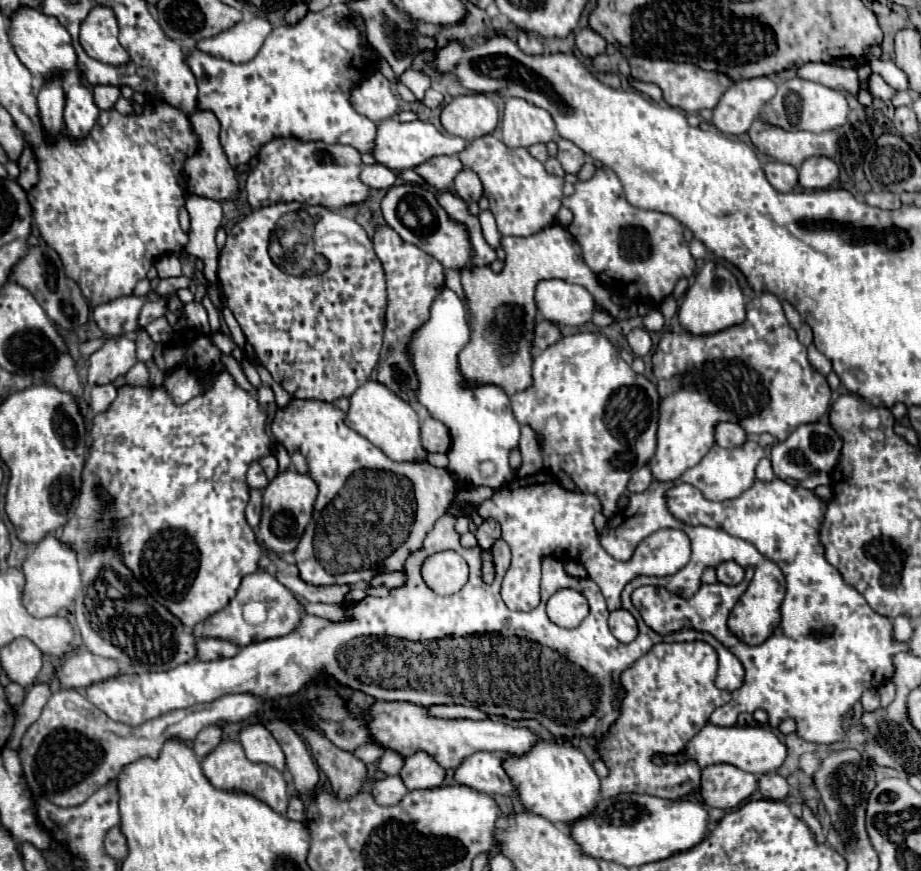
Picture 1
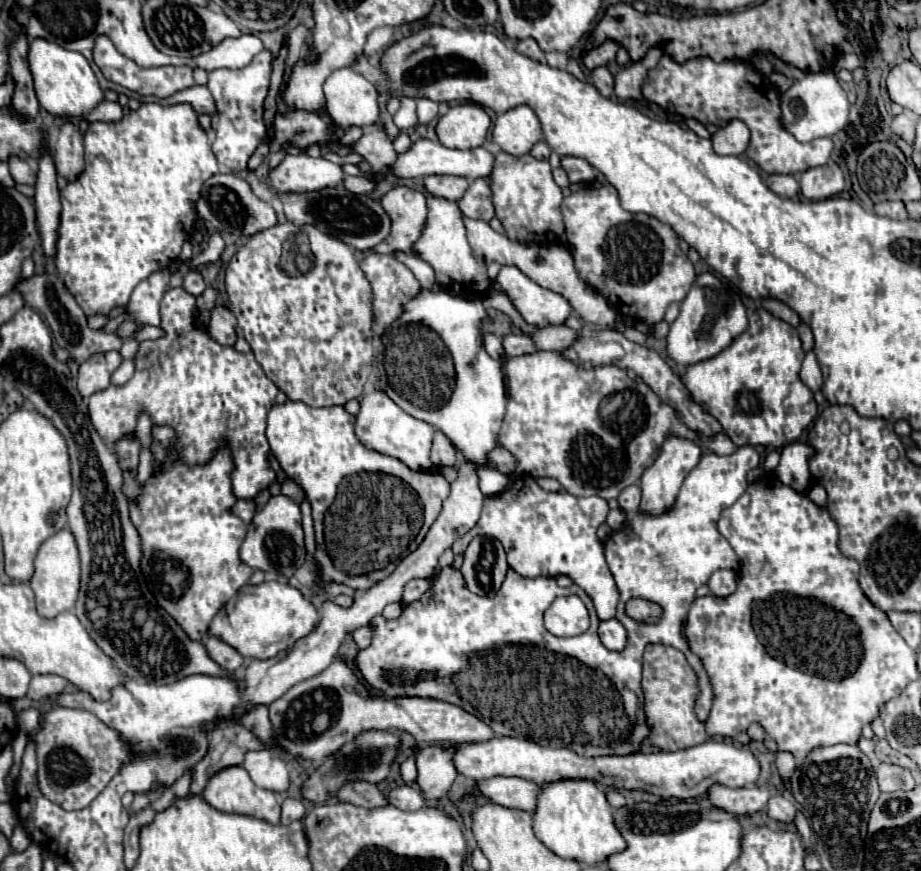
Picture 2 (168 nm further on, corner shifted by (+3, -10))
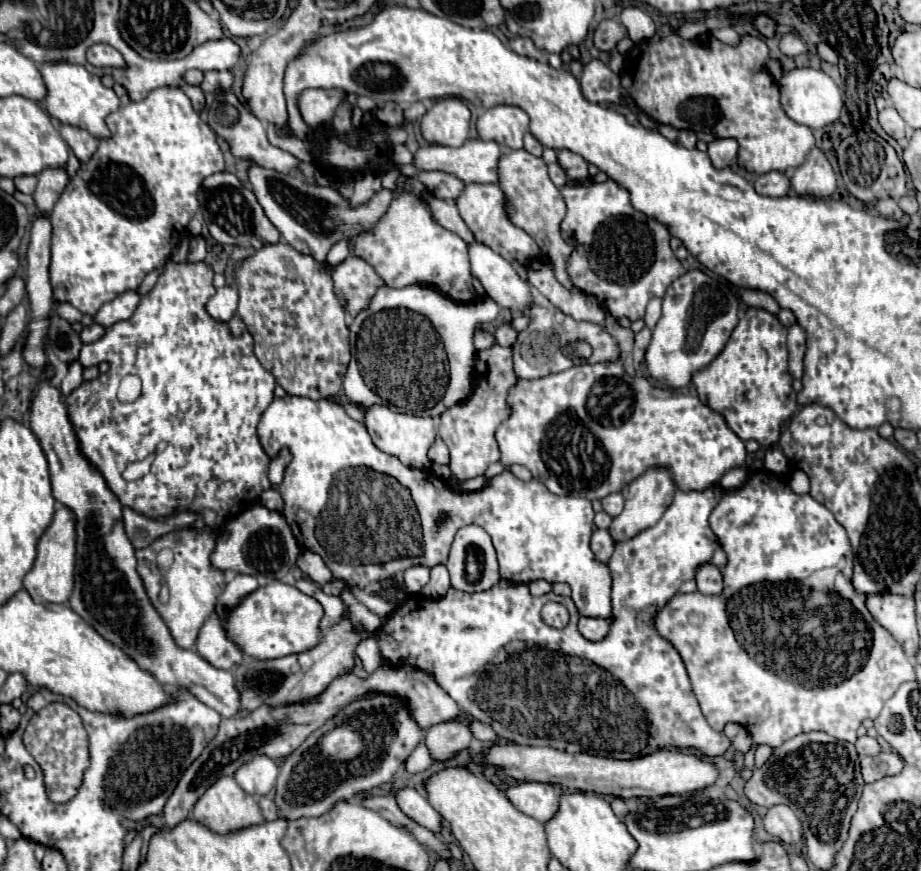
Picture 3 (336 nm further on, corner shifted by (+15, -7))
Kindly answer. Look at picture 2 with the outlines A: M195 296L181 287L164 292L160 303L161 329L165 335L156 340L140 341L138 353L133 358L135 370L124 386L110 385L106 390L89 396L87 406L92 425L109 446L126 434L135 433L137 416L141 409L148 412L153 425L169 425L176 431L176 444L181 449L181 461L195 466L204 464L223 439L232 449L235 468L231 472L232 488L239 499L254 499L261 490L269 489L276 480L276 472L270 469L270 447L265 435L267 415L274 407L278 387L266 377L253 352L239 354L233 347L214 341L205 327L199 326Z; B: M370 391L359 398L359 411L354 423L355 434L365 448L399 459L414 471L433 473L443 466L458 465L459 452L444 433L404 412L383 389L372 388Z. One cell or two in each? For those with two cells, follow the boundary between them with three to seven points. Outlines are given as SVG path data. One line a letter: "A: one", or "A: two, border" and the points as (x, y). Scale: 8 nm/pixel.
A: one
B: two, border (435, 429), (428, 457), (436, 469)

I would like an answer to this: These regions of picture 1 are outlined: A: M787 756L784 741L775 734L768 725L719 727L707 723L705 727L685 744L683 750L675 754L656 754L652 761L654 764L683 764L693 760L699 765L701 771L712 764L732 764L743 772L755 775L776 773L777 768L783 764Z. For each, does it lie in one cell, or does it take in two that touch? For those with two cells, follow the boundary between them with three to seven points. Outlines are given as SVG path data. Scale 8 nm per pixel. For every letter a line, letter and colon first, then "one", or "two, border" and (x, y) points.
A: one

